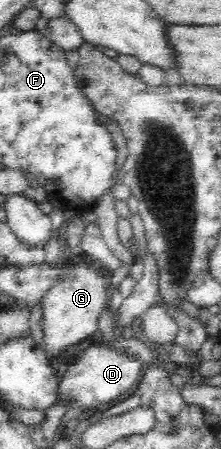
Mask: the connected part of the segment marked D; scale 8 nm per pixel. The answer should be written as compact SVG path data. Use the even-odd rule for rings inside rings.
M107 343L104 345L93 345L83 351L78 357L77 363L67 368L61 380L59 402L64 398L75 398L75 407L83 409L94 409L99 405L108 405L120 398L121 395L129 395L131 391L141 382L144 365L135 357L129 357Z

